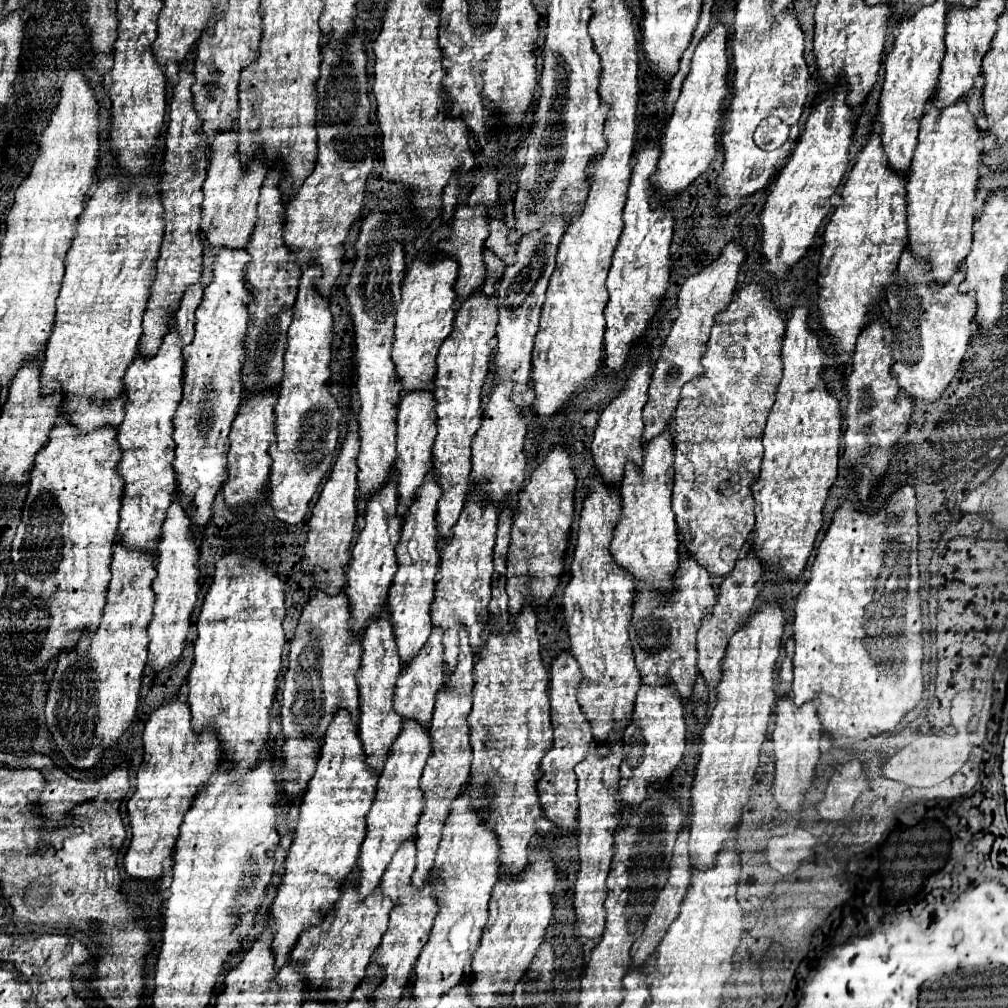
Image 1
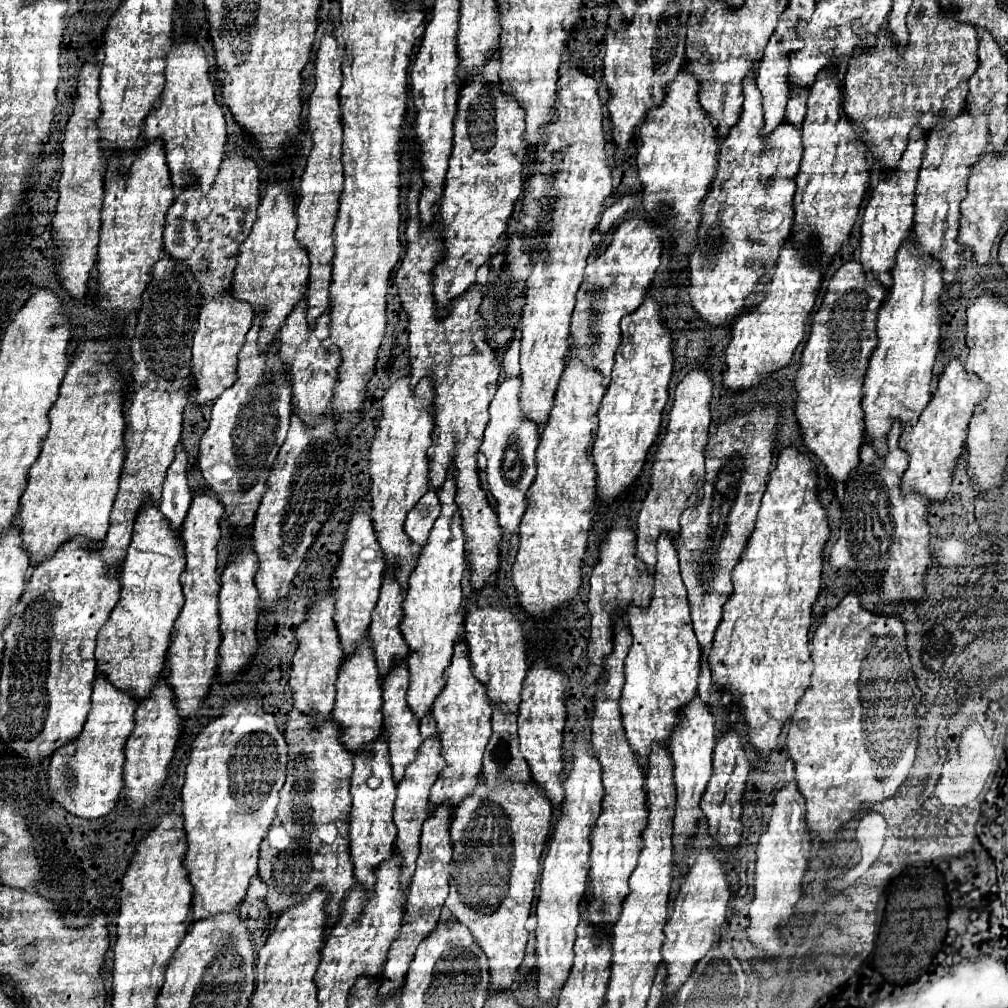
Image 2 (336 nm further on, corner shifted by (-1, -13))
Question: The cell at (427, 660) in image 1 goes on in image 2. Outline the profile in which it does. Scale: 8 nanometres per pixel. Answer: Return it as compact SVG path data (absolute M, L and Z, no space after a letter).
M437 736L427 738L419 752L417 758L413 760L413 764L407 766L405 770L405 778L399 784L397 790L397 800L395 800L395 826L397 826L397 840L395 840L395 850L397 854L403 858L403 866L401 866L401 890L407 890L415 872L415 860L419 856L419 838L421 838L421 824L425 822L425 816L429 816L429 790L431 786L437 782L437 776L441 774L441 764L443 756L441 756L441 742Z

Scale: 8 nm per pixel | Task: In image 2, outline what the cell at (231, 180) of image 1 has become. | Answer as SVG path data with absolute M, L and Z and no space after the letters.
M225 292L221 298L209 300L203 304L197 330L193 336L193 360L191 360L191 376L197 388L197 402L209 404L215 402L217 396L233 380L237 380L237 354L245 344L245 334L249 332L253 322L253 308L247 302L235 300L231 292Z

